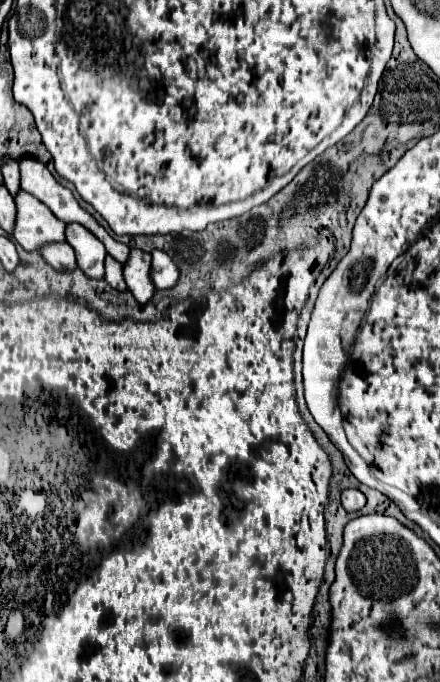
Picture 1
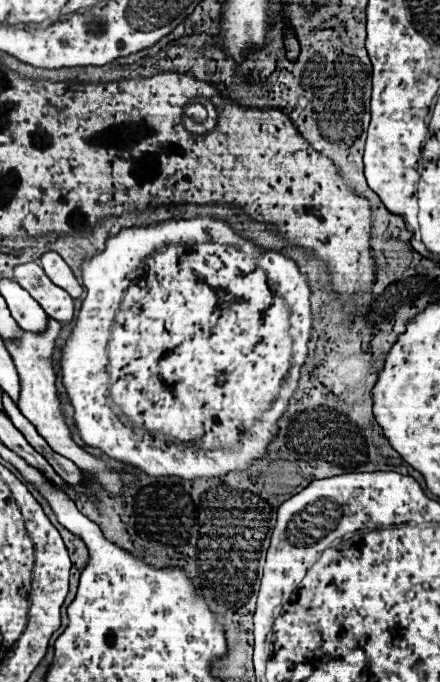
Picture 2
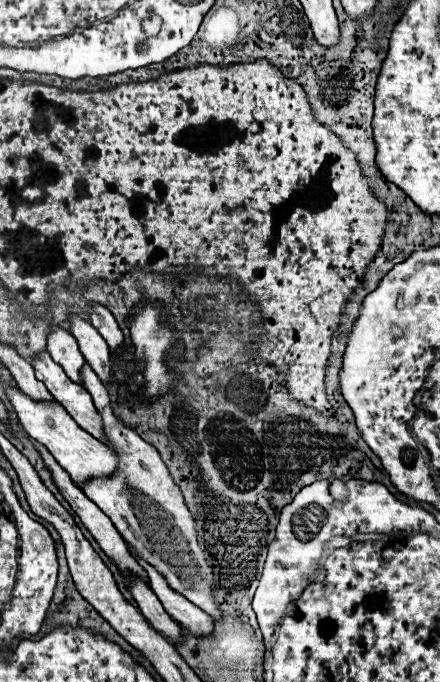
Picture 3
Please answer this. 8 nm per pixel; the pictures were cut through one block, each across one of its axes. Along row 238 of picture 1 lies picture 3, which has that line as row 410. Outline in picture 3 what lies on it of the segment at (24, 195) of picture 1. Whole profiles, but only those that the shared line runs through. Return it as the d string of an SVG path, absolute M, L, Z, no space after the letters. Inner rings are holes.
M6 388L8 398L18 414L18 420L22 424L22 428L40 444L44 444L48 448L48 452L56 458L56 462L70 474L74 484L82 484L86 480L94 480L94 478L106 478L110 474L116 472L118 468L118 456L114 456L114 452L102 444L100 440L96 440L94 436L90 436L86 430L82 430L72 418L70 414L66 414L66 410L60 404L50 404L50 402L34 402L30 400L26 394L22 394L18 388Z

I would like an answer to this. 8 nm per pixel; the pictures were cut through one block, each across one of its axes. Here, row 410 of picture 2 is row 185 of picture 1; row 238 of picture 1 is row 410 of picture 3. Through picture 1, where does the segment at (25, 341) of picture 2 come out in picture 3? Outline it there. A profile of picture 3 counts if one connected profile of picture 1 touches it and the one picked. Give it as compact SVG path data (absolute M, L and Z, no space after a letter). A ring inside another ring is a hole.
M88 364L82 368L82 380L94 400L94 406L102 414L108 446L118 456L116 474L102 480L90 480L82 486L82 490L106 516L110 516L124 540L134 546L136 554L166 578L174 592L188 598L212 618L220 620L222 610L218 608L212 596L214 572L198 544L196 522L184 502L180 488L174 484L164 460L152 444L144 442L128 424L124 424L116 416L106 386L100 382L100 378Z

